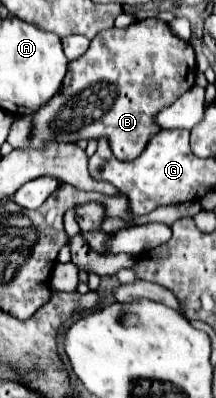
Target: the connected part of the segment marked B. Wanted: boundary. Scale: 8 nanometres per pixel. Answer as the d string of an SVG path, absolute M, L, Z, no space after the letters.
M161 19L135 21L125 29L105 29L93 41L87 53L69 63L67 75L59 93L33 113L31 139L27 149L45 149L49 141L79 143L89 139L107 137L113 155L119 161L133 161L147 145L153 133L159 133L155 115L165 105L175 103L185 91L195 85L195 51L187 41L175 37L167 23Z

